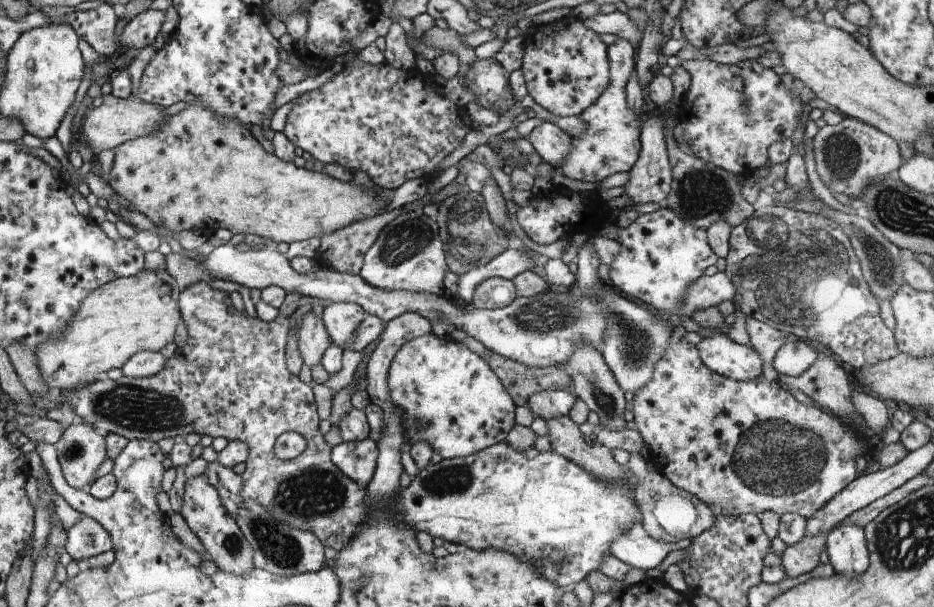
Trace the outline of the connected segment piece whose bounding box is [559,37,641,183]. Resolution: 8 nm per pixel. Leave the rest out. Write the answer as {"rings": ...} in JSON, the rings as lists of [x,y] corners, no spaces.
{"rings":[[[618,37],[616,42],[607,45],[610,63],[610,84],[593,105],[581,115],[587,124],[586,132],[572,137],[570,154],[563,160],[559,170],[562,174],[582,180],[599,183],[616,172],[629,172],[638,160],[641,149],[641,131],[638,115],[627,103],[625,86],[635,70],[636,47],[626,39]]]}

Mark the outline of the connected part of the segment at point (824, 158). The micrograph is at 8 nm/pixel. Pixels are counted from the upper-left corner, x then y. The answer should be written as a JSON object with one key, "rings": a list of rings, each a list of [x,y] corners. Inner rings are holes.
{"rings":[[[854,117],[843,118],[837,125],[825,125],[811,143],[816,170],[832,194],[839,192],[860,198],[870,183],[888,173],[896,173],[902,164],[897,140]]]}

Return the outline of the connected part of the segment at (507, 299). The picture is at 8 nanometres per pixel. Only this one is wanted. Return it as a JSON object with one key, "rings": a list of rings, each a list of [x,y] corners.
{"rings":[[[490,277],[475,288],[470,307],[476,309],[504,308],[512,304],[516,297],[516,289],[511,280]]]}

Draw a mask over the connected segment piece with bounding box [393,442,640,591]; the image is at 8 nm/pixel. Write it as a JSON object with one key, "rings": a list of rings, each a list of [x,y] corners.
{"rings":[[[507,442],[496,443],[488,448],[483,448],[480,452],[474,453],[467,457],[456,457],[453,459],[442,459],[436,464],[428,463],[416,476],[411,478],[409,486],[402,487],[400,494],[397,496],[396,504],[394,504],[394,512],[399,519],[406,522],[408,528],[414,530],[416,534],[419,531],[426,531],[432,538],[442,538],[452,542],[452,544],[464,544],[468,549],[477,551],[495,548],[499,551],[506,551],[513,554],[522,562],[527,562],[537,568],[540,574],[547,579],[554,581],[563,591],[571,589],[577,582],[584,580],[590,572],[598,569],[600,561],[604,555],[610,555],[608,545],[621,534],[627,534],[627,530],[634,524],[640,522],[640,511],[638,504],[634,499],[634,493],[630,490],[613,489],[612,485],[606,485],[579,467],[575,462],[564,458],[561,454],[554,450],[540,452],[534,446],[525,451],[518,451],[512,448]]]}

